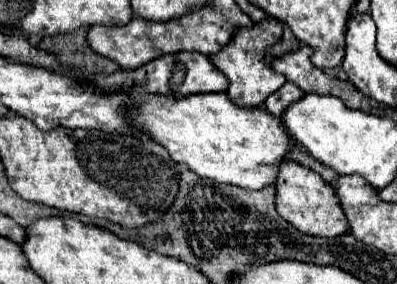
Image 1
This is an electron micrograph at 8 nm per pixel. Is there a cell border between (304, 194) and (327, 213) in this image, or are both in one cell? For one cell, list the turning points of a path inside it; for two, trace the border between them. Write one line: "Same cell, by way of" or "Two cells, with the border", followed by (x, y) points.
Same cell, by way of (312, 195), (327, 207)

